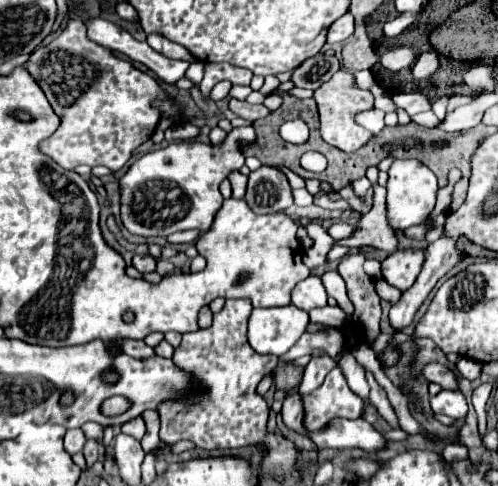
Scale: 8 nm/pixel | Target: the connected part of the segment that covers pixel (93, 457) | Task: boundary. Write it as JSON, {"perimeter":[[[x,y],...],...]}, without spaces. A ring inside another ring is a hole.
{"perimeter":[[[86,441],[82,453],[86,457],[86,467],[92,467],[98,461],[98,443],[96,441]]]}

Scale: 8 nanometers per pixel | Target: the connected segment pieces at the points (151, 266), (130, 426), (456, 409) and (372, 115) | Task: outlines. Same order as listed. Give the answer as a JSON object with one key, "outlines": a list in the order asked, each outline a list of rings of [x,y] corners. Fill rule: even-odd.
{"outlines":[[[[136,254],[132,259],[132,265],[140,273],[152,273],[152,271],[156,271],[156,259],[152,255]]],[[[136,417],[136,419],[132,419],[132,421],[128,421],[128,423],[124,423],[122,427],[120,427],[120,431],[122,433],[128,433],[128,435],[132,435],[134,439],[142,439],[142,435],[146,433],[146,427],[144,427],[144,419],[142,417]]],[[[440,391],[436,397],[430,397],[430,407],[434,413],[444,413],[452,419],[462,419],[468,413],[466,399],[460,391]]],[[[372,108],[356,115],[357,124],[370,130],[374,135],[379,134],[385,128],[385,113],[382,110]]]]}

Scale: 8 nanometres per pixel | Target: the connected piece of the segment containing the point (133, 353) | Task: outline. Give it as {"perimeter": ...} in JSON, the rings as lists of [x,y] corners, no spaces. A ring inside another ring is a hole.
{"perimeter":[[[122,341],[122,351],[134,359],[148,359],[154,355],[154,349],[148,347],[144,341]]]}

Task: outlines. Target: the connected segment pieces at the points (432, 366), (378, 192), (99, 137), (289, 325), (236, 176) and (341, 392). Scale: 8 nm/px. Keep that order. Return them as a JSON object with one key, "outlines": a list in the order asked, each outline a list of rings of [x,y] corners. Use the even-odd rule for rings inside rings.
{"outlines":[[[[436,361],[434,363],[426,363],[420,373],[430,383],[442,385],[442,389],[456,389],[456,377],[454,377],[454,373],[446,365],[442,365],[442,363],[436,363]]],[[[374,185],[374,207],[370,213],[360,215],[356,221],[354,233],[346,239],[336,241],[336,245],[350,247],[350,249],[360,249],[360,247],[376,247],[384,249],[386,253],[396,251],[396,235],[394,231],[386,225],[386,189],[380,185]]],[[[70,19],[66,29],[52,39],[50,43],[38,47],[30,59],[24,63],[36,83],[42,87],[48,103],[52,105],[54,113],[60,117],[60,127],[40,143],[40,151],[54,159],[62,169],[70,169],[76,165],[104,165],[112,171],[118,171],[126,165],[132,151],[140,147],[158,125],[158,111],[150,107],[154,97],[164,97],[166,93],[160,89],[158,81],[138,69],[132,67],[130,61],[118,59],[110,53],[110,49],[100,47],[98,43],[86,37],[86,25],[78,19]]],[[[294,305],[254,309],[248,323],[248,341],[254,351],[280,357],[300,339],[306,325],[308,313]]],[[[232,171],[232,173],[228,175],[228,181],[230,181],[230,185],[232,185],[232,197],[234,197],[234,199],[242,199],[242,197],[244,197],[244,191],[246,191],[246,181],[248,181],[248,177],[242,175],[240,171]]],[[[336,365],[324,383],[310,395],[302,395],[304,427],[314,431],[326,427],[332,419],[358,419],[364,413],[364,401],[350,391],[342,369]]]]}

